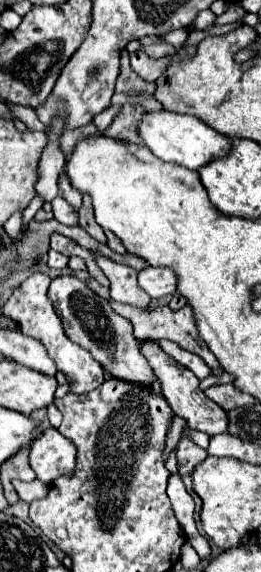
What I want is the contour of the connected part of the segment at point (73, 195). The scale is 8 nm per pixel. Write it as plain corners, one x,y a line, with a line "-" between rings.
65,174
61,176
61,190
63,190
65,200
77,210
77,208
81,206
81,198
83,198
83,194
81,194
79,190
73,190
73,186
69,186
69,180
65,178

